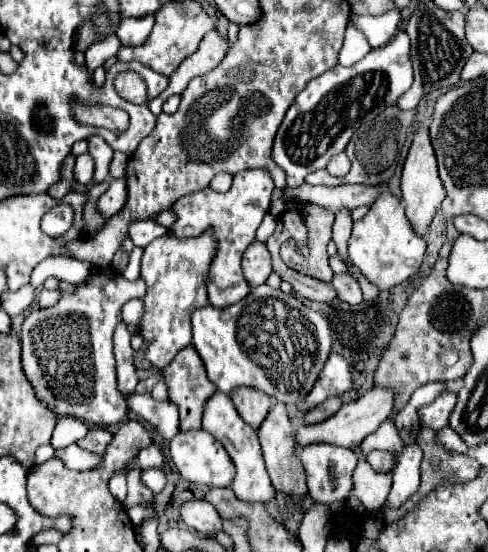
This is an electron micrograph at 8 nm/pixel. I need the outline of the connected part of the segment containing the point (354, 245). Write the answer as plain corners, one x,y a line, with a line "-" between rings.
388,190
378,196
378,200
370,206
364,218
354,222
352,236
348,240
348,258
352,266
358,268
358,272
372,284
376,284
380,290
388,290
418,272
424,250
426,242
424,238
414,234
410,222
406,220
402,200

